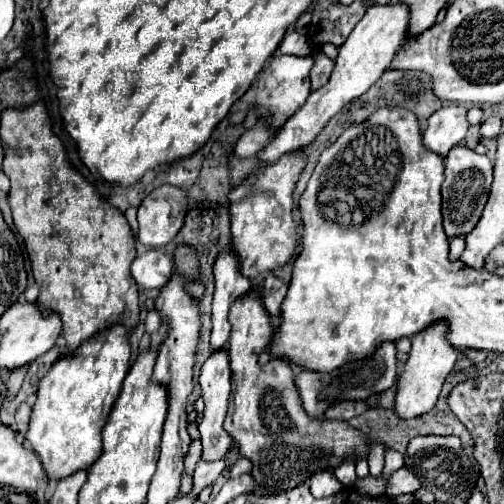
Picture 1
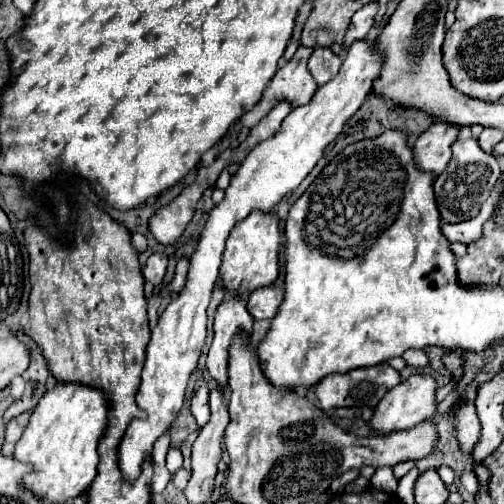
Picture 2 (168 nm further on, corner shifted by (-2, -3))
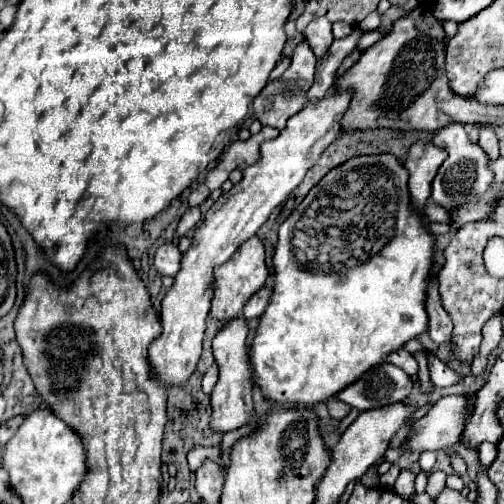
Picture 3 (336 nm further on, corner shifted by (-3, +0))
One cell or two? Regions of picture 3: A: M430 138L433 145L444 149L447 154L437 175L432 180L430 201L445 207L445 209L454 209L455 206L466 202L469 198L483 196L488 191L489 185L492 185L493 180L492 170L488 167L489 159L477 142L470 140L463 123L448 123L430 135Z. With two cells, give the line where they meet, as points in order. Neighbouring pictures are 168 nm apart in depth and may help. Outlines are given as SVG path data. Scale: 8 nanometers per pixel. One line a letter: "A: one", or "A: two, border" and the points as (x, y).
A: one

